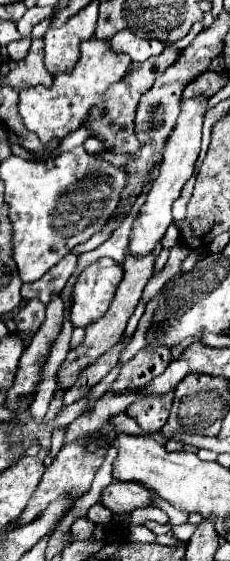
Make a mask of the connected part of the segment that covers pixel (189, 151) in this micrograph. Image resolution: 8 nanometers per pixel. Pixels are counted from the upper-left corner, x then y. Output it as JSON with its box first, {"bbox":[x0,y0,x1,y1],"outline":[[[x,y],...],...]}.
{"bbox":[127,94,209,256],"outline":[[[197,94],[197,96],[189,98],[189,100],[183,100],[183,108],[181,108],[179,120],[175,124],[175,132],[171,132],[171,136],[167,138],[165,150],[163,150],[159,176],[153,180],[153,184],[151,184],[151,188],[147,192],[145,204],[141,206],[141,214],[135,220],[133,230],[131,230],[127,252],[131,252],[133,256],[149,254],[159,244],[159,240],[165,236],[169,224],[173,222],[171,206],[179,198],[183,184],[191,178],[193,166],[195,166],[199,150],[201,150],[201,128],[203,128],[203,118],[205,118],[205,112],[207,112],[207,100],[209,98],[203,96],[203,94]]]}

